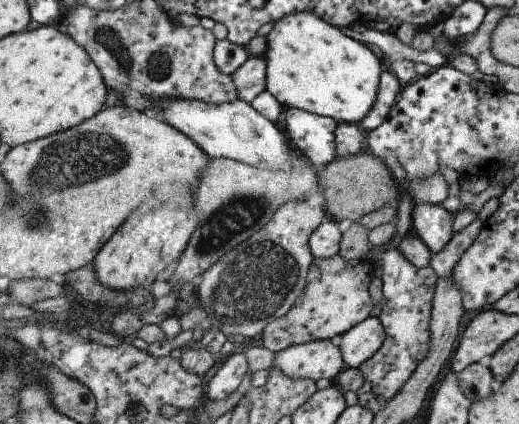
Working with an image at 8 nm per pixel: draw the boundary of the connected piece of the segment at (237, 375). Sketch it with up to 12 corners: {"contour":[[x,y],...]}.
{"contour":[[244,352],[220,359],[207,399],[233,395],[249,370]]}

